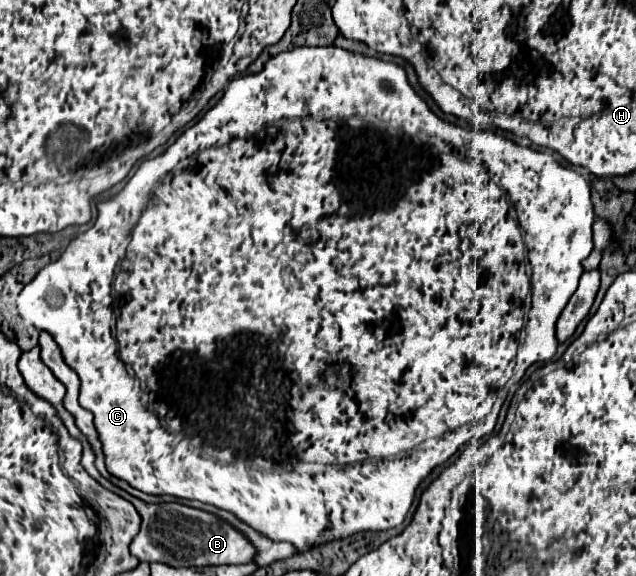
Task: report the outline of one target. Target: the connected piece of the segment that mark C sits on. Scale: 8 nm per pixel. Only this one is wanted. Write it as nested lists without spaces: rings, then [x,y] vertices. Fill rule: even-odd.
[[[334,45],[332,47],[300,47],[300,49],[292,49],[292,51],[278,53],[256,75],[246,75],[246,77],[238,77],[238,79],[230,81],[224,97],[198,123],[194,123],[190,129],[186,129],[176,139],[176,143],[168,147],[166,153],[162,153],[162,155],[158,155],[154,159],[146,159],[138,167],[138,171],[134,173],[134,177],[126,183],[126,187],[118,195],[114,195],[108,201],[98,203],[98,219],[96,219],[94,227],[88,229],[86,233],[78,235],[66,247],[66,251],[60,255],[60,259],[56,259],[54,263],[48,263],[44,269],[38,271],[38,275],[22,289],[22,293],[18,297],[18,311],[38,331],[48,331],[52,335],[52,339],[58,343],[58,347],[62,351],[62,357],[64,357],[66,365],[72,367],[78,373],[80,383],[82,383],[82,387],[80,387],[80,405],[94,415],[94,425],[96,425],[96,431],[98,431],[100,441],[102,441],[102,449],[104,449],[104,455],[106,455],[106,469],[108,469],[110,475],[126,481],[128,485],[132,485],[138,491],[150,493],[150,495],[172,495],[172,497],[182,497],[182,499],[196,499],[196,501],[214,505],[218,509],[226,509],[232,515],[236,515],[242,523],[246,523],[254,531],[262,533],[264,537],[268,537],[268,539],[272,539],[276,543],[278,541],[286,541],[286,543],[290,543],[296,549],[296,553],[304,553],[310,547],[318,547],[318,545],[326,545],[330,541],[346,539],[346,537],[350,537],[350,535],[354,535],[358,531],[386,531],[386,529],[398,527],[406,519],[406,513],[408,513],[408,509],[410,509],[410,505],[414,501],[416,487],[420,485],[422,479],[426,479],[426,475],[436,465],[446,463],[462,445],[467,444],[472,439],[478,441],[492,434],[500,409],[509,391],[504,385],[512,377],[512,369],[514,369],[513,376],[523,377],[526,370],[532,364],[538,361],[548,362],[554,357],[554,353],[556,353],[556,347],[558,347],[558,341],[556,341],[556,319],[562,313],[562,309],[566,307],[566,303],[572,297],[572,293],[576,291],[578,279],[580,279],[580,275],[584,271],[582,269],[582,261],[592,251],[592,223],[594,223],[594,219],[596,219],[596,215],[592,211],[592,201],[590,201],[590,183],[580,173],[576,173],[574,169],[562,167],[554,159],[552,153],[548,153],[548,151],[534,151],[530,147],[520,147],[520,145],[512,143],[510,139],[504,139],[504,137],[500,137],[500,135],[496,135],[492,131],[470,131],[470,129],[452,125],[448,121],[442,121],[440,117],[436,117],[428,109],[428,105],[424,103],[424,99],[410,87],[410,83],[406,81],[404,69],[398,67],[398,65],[394,65],[394,63],[386,63],[386,61],[380,61],[380,59],[374,59],[374,57],[360,57],[360,55],[354,55],[354,53],[344,51],[340,47],[334,47]],[[506,195],[510,197],[510,203],[512,203],[512,207],[518,213],[518,223],[508,217],[508,201],[506,201]],[[524,247],[528,249],[528,261],[532,265],[532,279],[530,279],[530,283],[526,283],[526,251],[524,251]],[[122,258],[124,258],[124,261],[120,265],[120,273],[114,277],[118,259]],[[528,289],[532,289],[532,305],[530,305],[530,313],[528,313],[526,335],[524,335],[524,339],[520,339],[520,347],[518,347],[518,337],[520,337],[520,331],[524,327],[524,315],[526,315],[526,309],[524,307],[526,307]],[[186,355],[198,355],[200,367],[194,367],[194,363],[190,359],[186,359]],[[122,361],[134,369],[134,373],[136,373],[138,379],[134,379],[134,377],[128,375],[128,371],[126,371],[126,367],[124,367]],[[138,381],[142,383],[142,391],[146,391],[148,397],[152,397],[150,403],[156,407],[156,411],[160,415],[178,416],[169,420],[158,419],[158,415],[154,415],[154,411],[148,411],[148,399],[142,397],[142,391],[138,387]]]

